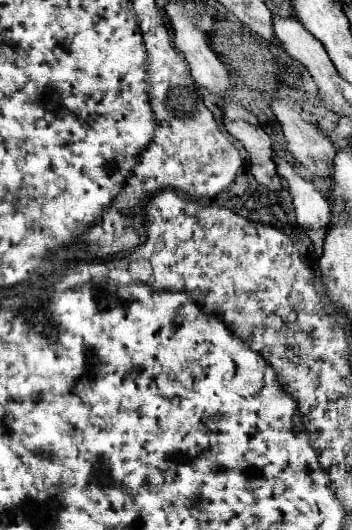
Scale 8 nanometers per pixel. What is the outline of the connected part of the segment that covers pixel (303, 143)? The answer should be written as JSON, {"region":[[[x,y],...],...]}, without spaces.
{"region":[[[272,100],[270,108],[282,126],[292,156],[314,176],[332,176],[332,160],[336,156],[334,144],[324,138],[316,126],[304,122],[286,100]]]}

